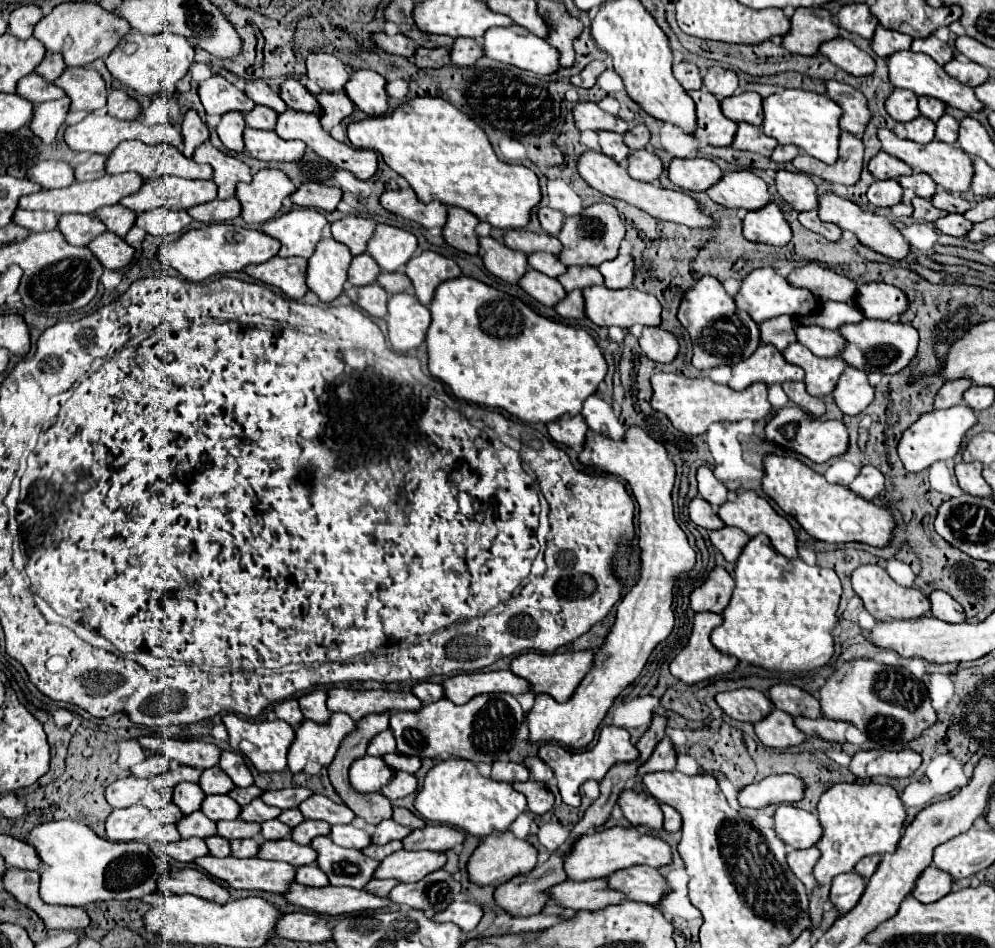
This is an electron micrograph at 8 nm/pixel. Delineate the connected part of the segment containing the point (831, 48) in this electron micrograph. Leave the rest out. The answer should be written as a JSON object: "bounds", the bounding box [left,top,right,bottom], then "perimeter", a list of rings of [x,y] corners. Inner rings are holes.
{"bounds":[820,37,874,75],"perimeter":[[[844,37],[824,41],[820,45],[820,53],[850,75],[870,75],[874,71],[872,57]]]}

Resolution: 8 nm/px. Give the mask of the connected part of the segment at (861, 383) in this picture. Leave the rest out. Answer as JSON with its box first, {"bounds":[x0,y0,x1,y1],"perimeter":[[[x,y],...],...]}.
{"bounds":[834,367,874,415],"perimeter":[[[846,367],[834,389],[834,399],[846,415],[862,413],[874,401],[874,387],[868,383],[866,371]]]}

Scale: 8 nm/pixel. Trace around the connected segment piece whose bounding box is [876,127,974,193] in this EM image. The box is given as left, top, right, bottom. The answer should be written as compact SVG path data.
M880 127L878 131L878 139L882 141L882 149L894 157L898 157L900 161L908 163L916 173L922 171L922 173L928 173L938 185L942 185L946 191L950 193L962 193L962 191L968 191L970 189L970 179L974 175L974 169L972 169L972 159L970 155L966 155L960 147L956 145L948 145L948 143L942 143L942 141L930 141L926 145L920 145L920 143L912 143L910 139L900 139L894 131L890 129L884 129Z

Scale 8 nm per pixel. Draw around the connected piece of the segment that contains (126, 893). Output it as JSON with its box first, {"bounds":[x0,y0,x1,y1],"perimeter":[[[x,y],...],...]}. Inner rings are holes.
{"bounds":[26,819,168,907],"perimeter":[[[70,819],[42,823],[26,841],[46,863],[40,881],[40,897],[48,905],[84,907],[106,899],[142,899],[158,891],[158,879],[168,871],[168,865],[156,857],[148,845],[100,839],[84,823]]]}

